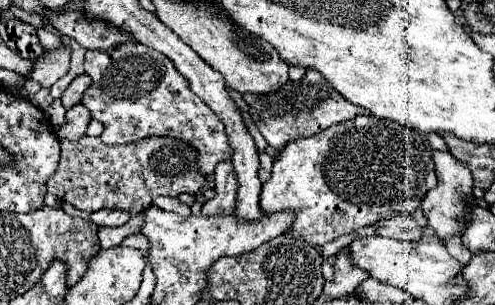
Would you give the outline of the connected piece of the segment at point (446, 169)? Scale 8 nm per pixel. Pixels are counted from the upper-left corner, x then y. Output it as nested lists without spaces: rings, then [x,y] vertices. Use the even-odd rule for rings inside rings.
[[[433,151],[435,161],[435,173],[437,173],[437,187],[431,189],[425,199],[421,201],[421,209],[427,217],[427,225],[435,231],[435,235],[445,241],[455,235],[463,235],[465,227],[471,223],[471,213],[477,207],[475,195],[473,195],[473,179],[465,165],[459,165],[459,161],[445,151]]]

